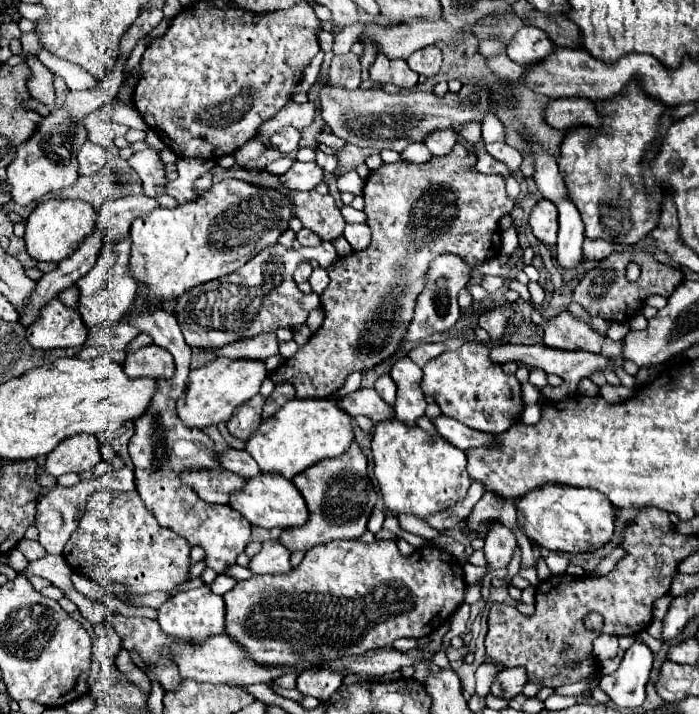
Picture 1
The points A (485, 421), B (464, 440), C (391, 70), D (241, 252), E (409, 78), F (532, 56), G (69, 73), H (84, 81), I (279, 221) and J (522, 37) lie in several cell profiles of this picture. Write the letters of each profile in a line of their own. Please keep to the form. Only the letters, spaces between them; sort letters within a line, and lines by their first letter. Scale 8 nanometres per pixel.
A
B
C E
D I
F J
G H

